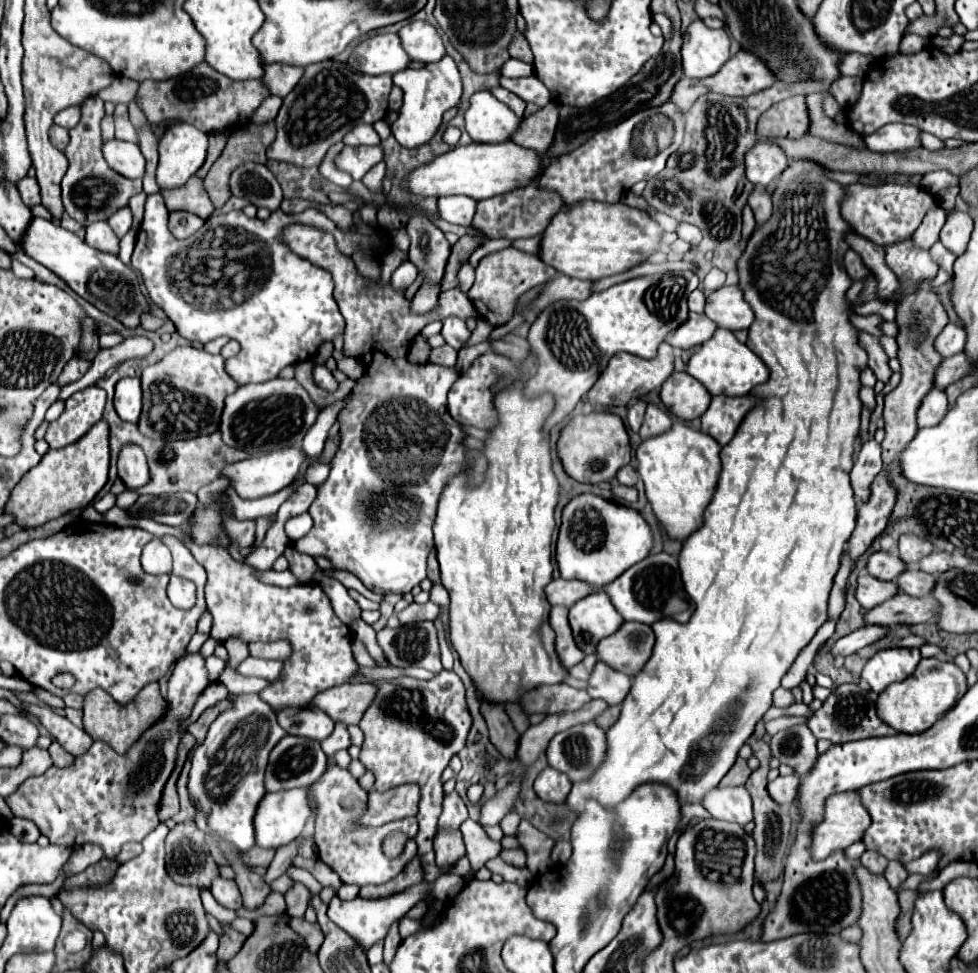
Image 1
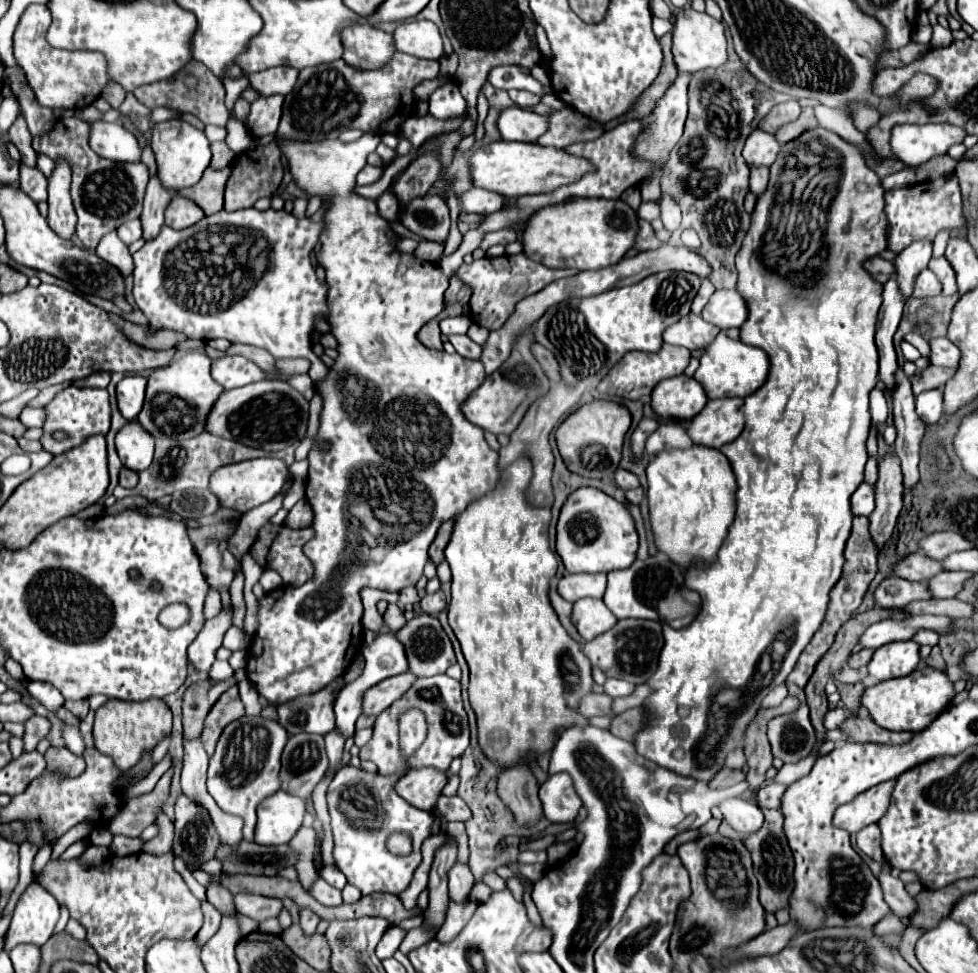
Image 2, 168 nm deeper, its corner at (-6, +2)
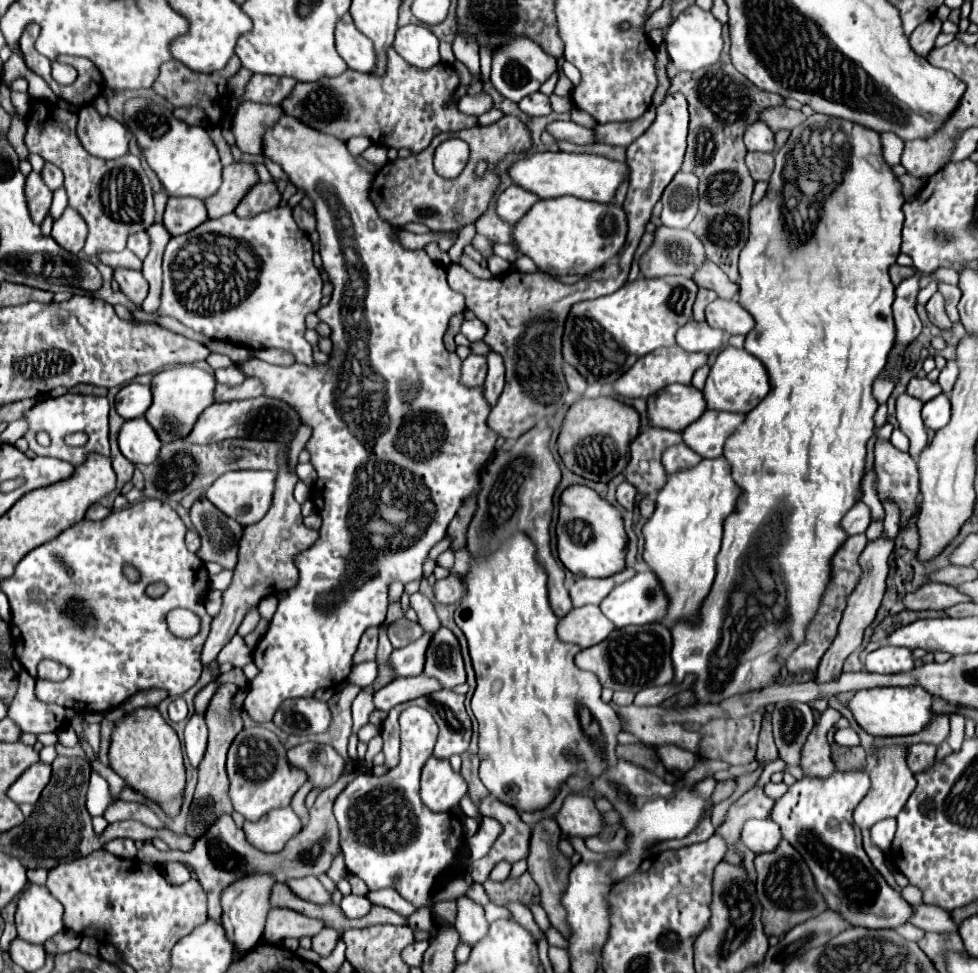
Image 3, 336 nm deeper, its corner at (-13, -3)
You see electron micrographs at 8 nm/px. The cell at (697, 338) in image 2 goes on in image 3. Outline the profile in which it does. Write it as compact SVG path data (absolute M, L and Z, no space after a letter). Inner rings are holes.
M690 320L676 332L676 342L688 352L712 352L722 348L726 334L710 328L706 322Z

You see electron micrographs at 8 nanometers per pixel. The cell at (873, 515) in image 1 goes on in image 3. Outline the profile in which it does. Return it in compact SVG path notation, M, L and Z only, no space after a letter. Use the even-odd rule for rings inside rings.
M856 534L856 536L848 536L844 540L844 544L838 548L838 552L832 556L832 574L830 574L830 582L826 586L826 592L822 596L820 608L816 612L816 616L812 618L812 622L806 628L806 640L802 644L798 644L796 652L792 652L786 660L786 668L792 674L798 674L802 670L812 670L816 672L818 662L822 658L822 654L828 650L828 646L832 644L832 640L836 638L840 620L842 620L842 612L846 608L846 598L848 592L852 592L852 586L856 586L856 580L860 578L860 566L858 566L858 556L866 546L866 536L864 534Z

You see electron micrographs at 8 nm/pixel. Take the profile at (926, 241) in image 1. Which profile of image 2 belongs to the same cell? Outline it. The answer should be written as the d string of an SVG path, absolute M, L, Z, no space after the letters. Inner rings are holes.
M919 239L897 255L895 269L899 273L899 287L907 299L911 297L913 291L913 279L921 269L927 267L931 255L933 255L933 243L929 239Z

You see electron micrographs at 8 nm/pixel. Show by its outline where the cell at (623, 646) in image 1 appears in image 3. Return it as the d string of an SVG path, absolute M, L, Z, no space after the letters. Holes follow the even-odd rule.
M652 622L652 624L624 626L624 628L612 630L608 638L602 640L600 644L580 650L574 656L574 662L580 670L588 670L596 674L596 678L600 680L604 688L610 688L610 690L628 688L630 692L636 694L650 686L668 684L668 680L674 678L670 650L672 650L670 628L660 622Z

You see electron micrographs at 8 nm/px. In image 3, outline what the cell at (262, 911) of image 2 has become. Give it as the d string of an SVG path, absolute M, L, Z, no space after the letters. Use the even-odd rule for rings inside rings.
M272 908L268 912L268 920L266 920L262 940L264 942L276 942L280 938L304 938L304 936L312 938L324 928L326 928L324 920L308 918L300 912L292 912L286 908L284 910Z

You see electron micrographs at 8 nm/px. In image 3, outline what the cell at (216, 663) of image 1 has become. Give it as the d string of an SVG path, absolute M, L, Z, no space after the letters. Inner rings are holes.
M236 634L224 648L222 652L218 654L218 662L224 664L224 662L232 662L232 666L246 666L252 662L252 650L244 646L244 640Z

